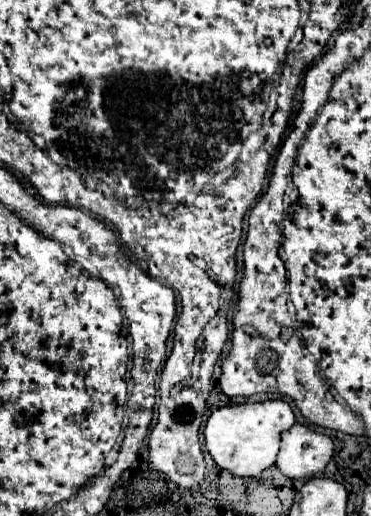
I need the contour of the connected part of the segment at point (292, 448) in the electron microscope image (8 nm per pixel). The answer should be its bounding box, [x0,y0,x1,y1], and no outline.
[276,423,334,479]

